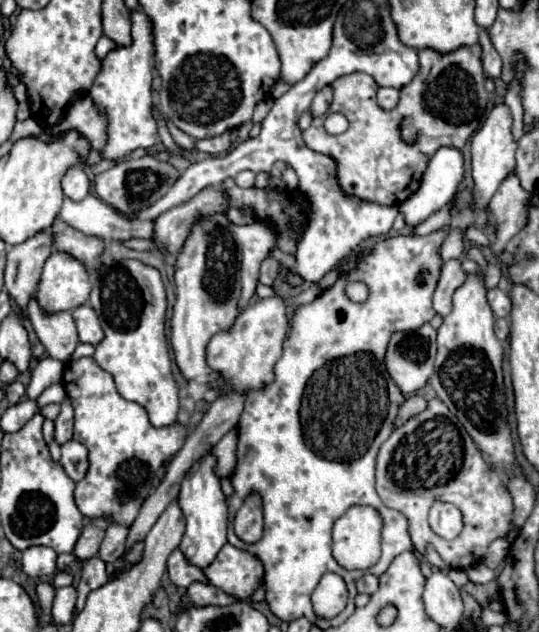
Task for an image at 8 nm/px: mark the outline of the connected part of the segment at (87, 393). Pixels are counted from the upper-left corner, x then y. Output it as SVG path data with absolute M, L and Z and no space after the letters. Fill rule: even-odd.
M92 357L70 361L62 381L74 407L74 441L80 441L88 447L90 459L88 477L76 483L74 501L84 517L106 515L112 523L130 527L140 505L148 497L156 471L184 445L186 427L180 423L154 427L146 409L138 403L126 401L118 393L114 377ZM120 495L126 499L118 499Z

